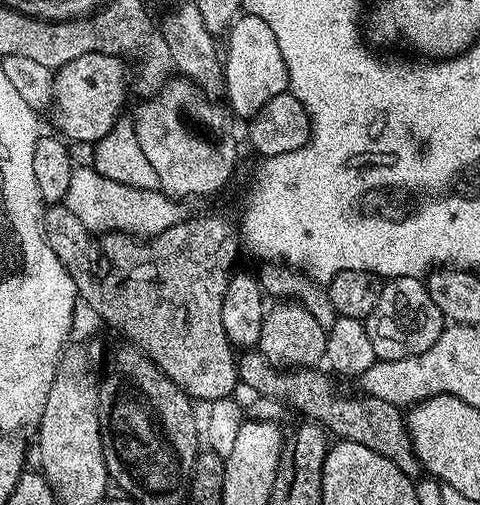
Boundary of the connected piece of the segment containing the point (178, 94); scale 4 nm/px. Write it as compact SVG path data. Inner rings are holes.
M183 76L173 77L155 96L144 100L148 102L142 103L136 118L131 119L150 168L158 172L159 189L177 200L218 193L236 170L236 146L228 135L229 111L207 102L203 94L196 83Z

